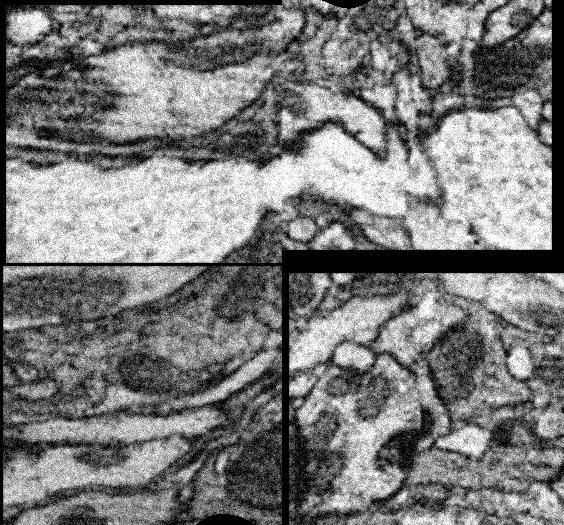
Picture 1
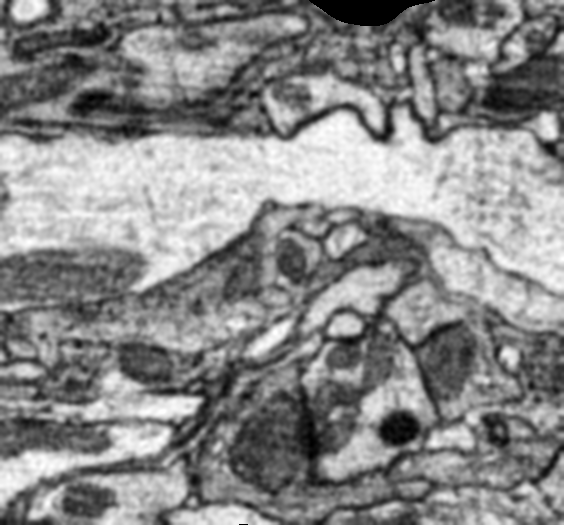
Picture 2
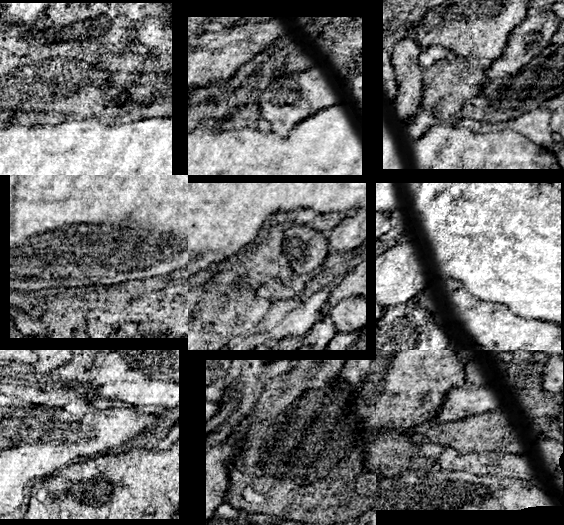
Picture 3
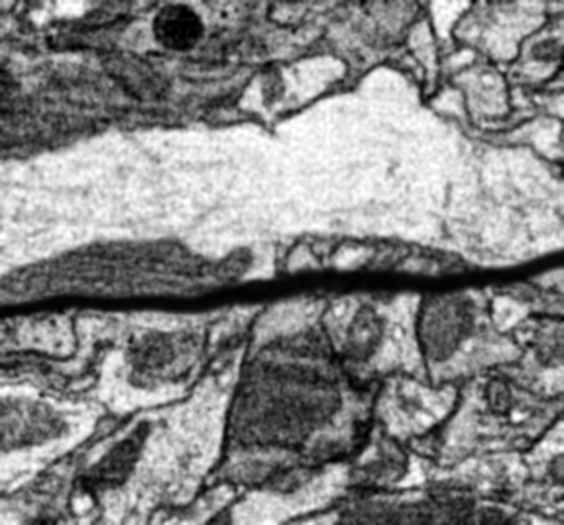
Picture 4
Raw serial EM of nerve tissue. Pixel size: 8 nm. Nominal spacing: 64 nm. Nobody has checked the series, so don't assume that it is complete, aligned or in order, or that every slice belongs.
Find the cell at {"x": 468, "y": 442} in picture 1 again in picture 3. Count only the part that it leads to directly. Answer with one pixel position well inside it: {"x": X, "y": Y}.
{"x": 462, "y": 402}

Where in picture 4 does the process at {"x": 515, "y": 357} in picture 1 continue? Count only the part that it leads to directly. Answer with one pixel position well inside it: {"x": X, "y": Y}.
{"x": 506, "y": 312}

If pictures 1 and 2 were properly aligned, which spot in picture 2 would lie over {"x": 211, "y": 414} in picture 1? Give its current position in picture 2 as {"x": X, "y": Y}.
{"x": 210, "y": 398}

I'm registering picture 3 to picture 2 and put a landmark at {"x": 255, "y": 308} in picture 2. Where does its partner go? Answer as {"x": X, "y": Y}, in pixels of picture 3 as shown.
{"x": 258, "y": 308}

